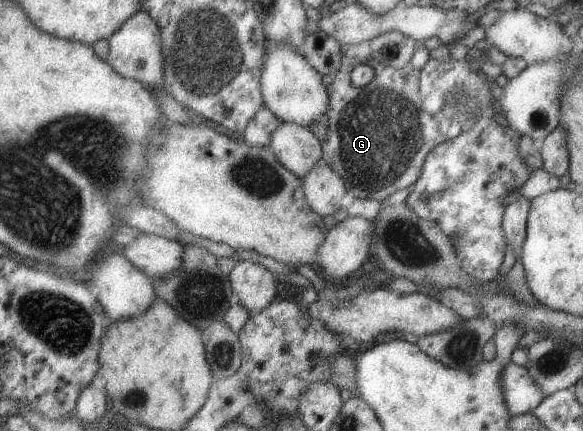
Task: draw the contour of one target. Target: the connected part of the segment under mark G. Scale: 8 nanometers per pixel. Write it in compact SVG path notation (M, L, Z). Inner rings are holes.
M343 55L335 79L326 87L329 100L323 122L328 130L325 141L321 144L322 159L344 180L347 191L354 197L381 201L394 191L412 185L418 179L425 155L442 141L452 140L458 133L462 133L462 124L471 116L470 104L478 99L470 99L460 90L452 95L449 119L442 111L436 115L429 114L421 108L419 70L414 69L410 62L394 69L368 57L362 63L368 64L374 70L373 80L362 87L354 87L350 83L349 73L359 61L360 58L349 59Z

